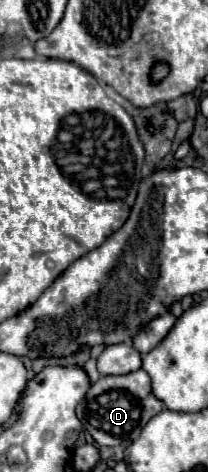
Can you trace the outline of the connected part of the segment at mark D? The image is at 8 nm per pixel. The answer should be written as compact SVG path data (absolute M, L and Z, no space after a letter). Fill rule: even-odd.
M138 369L126 375L102 375L76 407L76 415L98 445L128 445L138 439L142 427L162 409L164 403L154 397L150 377L144 369Z

